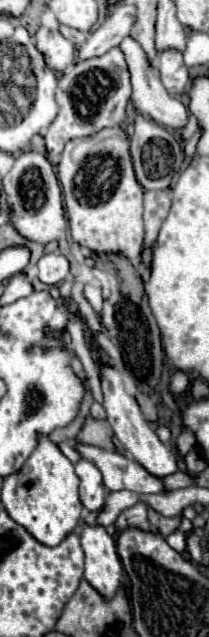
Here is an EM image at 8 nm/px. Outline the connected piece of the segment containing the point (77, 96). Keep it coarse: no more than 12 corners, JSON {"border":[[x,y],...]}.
{"border":[[112,49],[60,75],[44,133],[50,163],[68,139],[120,125],[132,93]]}

